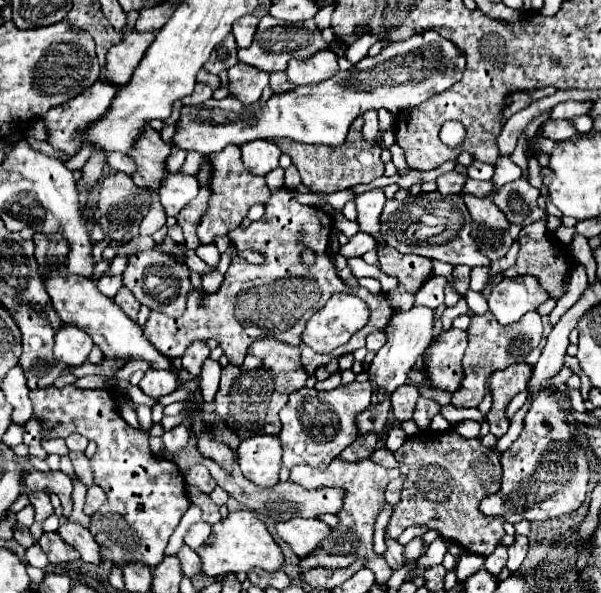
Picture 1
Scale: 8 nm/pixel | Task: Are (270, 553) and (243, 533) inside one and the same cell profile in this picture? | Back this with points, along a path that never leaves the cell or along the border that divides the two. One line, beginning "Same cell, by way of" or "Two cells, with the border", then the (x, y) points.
Same cell, by way of (257, 542)

